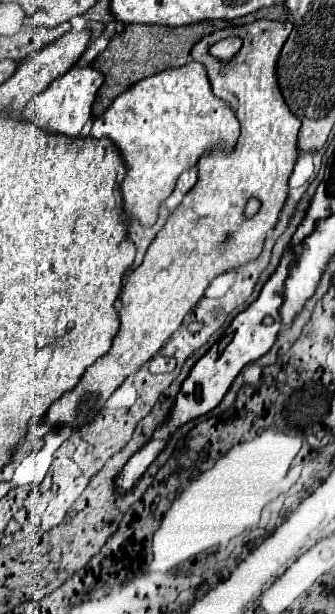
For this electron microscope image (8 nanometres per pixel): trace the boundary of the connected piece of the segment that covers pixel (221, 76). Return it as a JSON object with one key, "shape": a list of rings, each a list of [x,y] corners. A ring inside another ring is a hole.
{"shape":[[[255,20],[245,26],[227,26],[211,32],[193,46],[191,56],[205,64],[213,90],[223,88],[223,98],[231,100],[239,112],[239,140],[231,154],[217,152],[201,160],[197,184],[169,216],[167,224],[149,246],[143,264],[127,276],[119,310],[121,326],[113,338],[111,350],[87,370],[79,388],[61,396],[47,410],[43,418],[45,424],[71,430],[89,424],[123,380],[163,348],[167,338],[199,302],[209,282],[229,270],[245,266],[263,250],[265,236],[277,224],[277,216],[287,198],[287,182],[297,158],[295,144],[301,126],[287,108],[277,84],[277,58],[291,34],[289,26],[289,22]],[[223,36],[243,38],[241,50],[229,62],[209,54],[209,48]],[[249,198],[259,198],[263,206],[257,216],[247,220],[243,208]],[[227,236],[231,236],[229,242],[225,242]]]}

